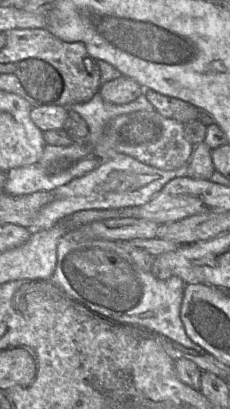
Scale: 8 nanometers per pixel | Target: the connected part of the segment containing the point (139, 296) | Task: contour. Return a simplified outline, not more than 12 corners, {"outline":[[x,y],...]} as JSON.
{"outline":[[58,242],[51,279],[107,320],[206,352],[180,318],[184,281],[120,242]]}

